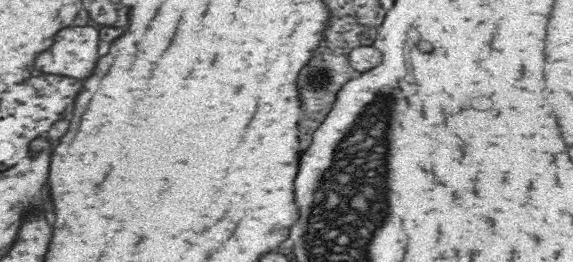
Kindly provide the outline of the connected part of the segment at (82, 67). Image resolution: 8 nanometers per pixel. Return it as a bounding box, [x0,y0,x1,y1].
[36,28,100,80]

